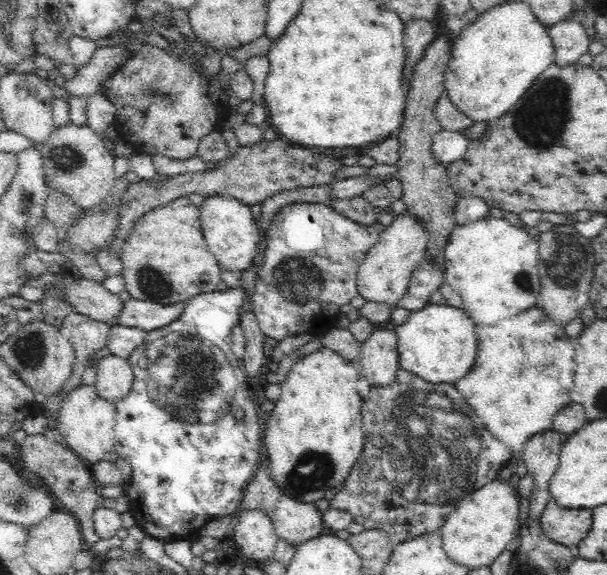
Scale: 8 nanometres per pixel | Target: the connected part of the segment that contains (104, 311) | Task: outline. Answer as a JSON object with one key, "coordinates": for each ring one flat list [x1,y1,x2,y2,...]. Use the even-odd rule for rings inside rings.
{"coordinates":[[47,274,39,281,39,288,62,284,67,293,67,301,73,305,75,312,89,318,108,324,112,327,118,314,121,313,124,302,118,295,111,293,103,285,87,279,61,279,61,274]]}

